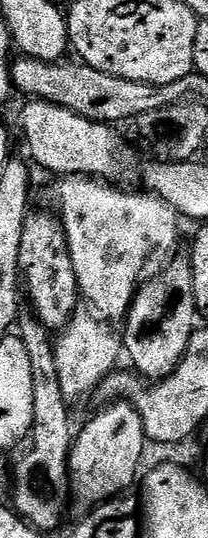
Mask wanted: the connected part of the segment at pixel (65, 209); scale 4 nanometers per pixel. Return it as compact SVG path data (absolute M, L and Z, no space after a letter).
M67 176L56 182L57 214L67 233L82 301L108 323L126 319L147 261L158 250L171 250L178 244L181 215L153 193L120 188L106 180Z

